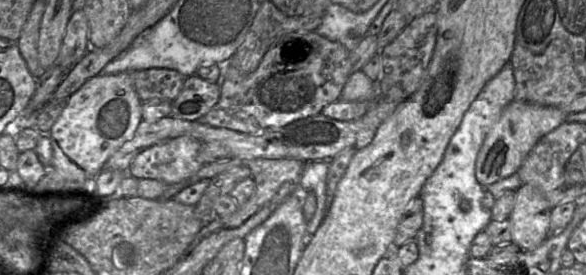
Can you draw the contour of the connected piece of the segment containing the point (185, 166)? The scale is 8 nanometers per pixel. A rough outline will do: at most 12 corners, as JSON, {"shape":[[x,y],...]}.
{"shape":[[201,142],[153,145],[128,174],[167,185],[195,175]]}

